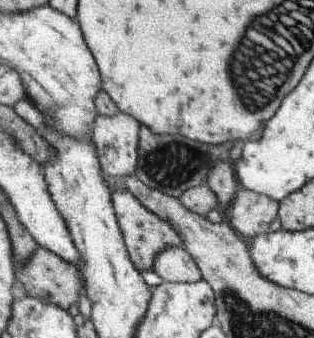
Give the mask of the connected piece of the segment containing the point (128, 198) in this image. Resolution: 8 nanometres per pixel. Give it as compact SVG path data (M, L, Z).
M127 187L116 189L112 193L112 201L128 253L138 269L152 270L154 262L165 249L170 246L183 246L182 238L175 232L175 229L167 221L148 211Z

